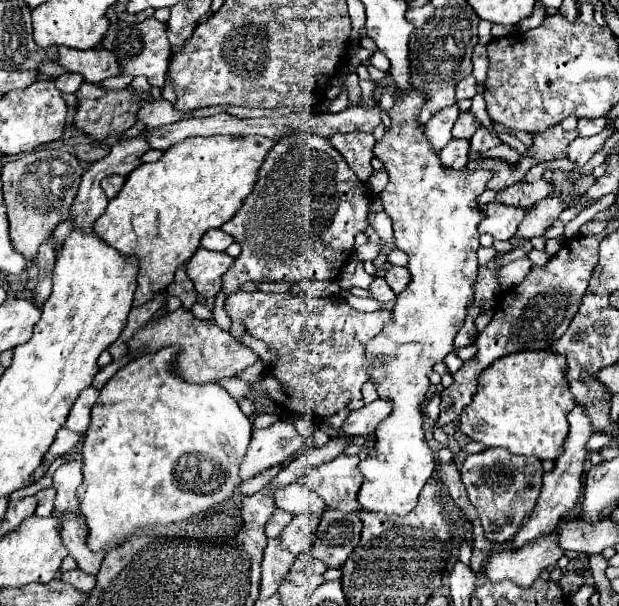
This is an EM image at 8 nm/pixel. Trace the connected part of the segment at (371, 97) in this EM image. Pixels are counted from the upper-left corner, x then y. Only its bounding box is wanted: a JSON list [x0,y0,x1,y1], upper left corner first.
[361,81,375,107]

